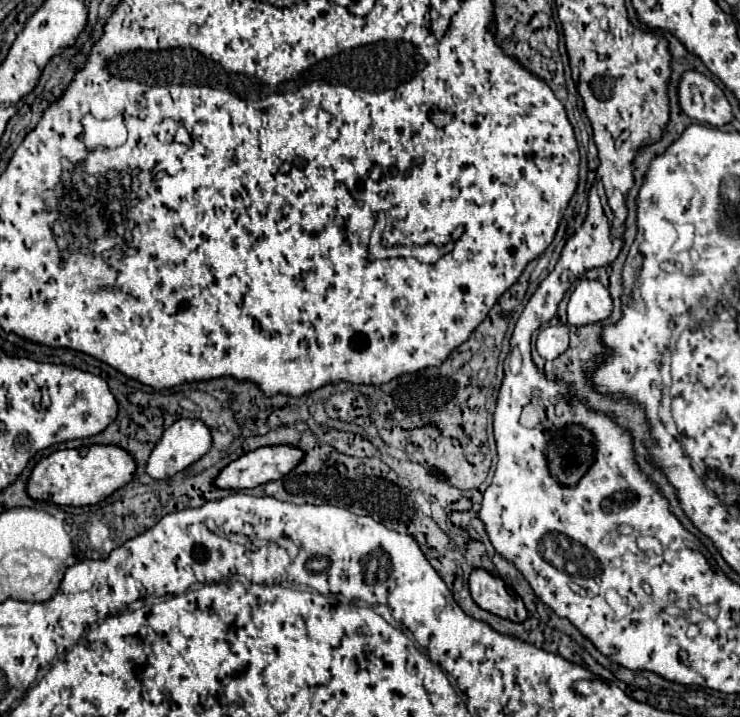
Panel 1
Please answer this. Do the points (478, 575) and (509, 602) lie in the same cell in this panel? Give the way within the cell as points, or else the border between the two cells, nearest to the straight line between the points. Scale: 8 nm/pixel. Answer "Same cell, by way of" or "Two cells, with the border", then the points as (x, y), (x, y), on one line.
Same cell, by way of (501, 591)

